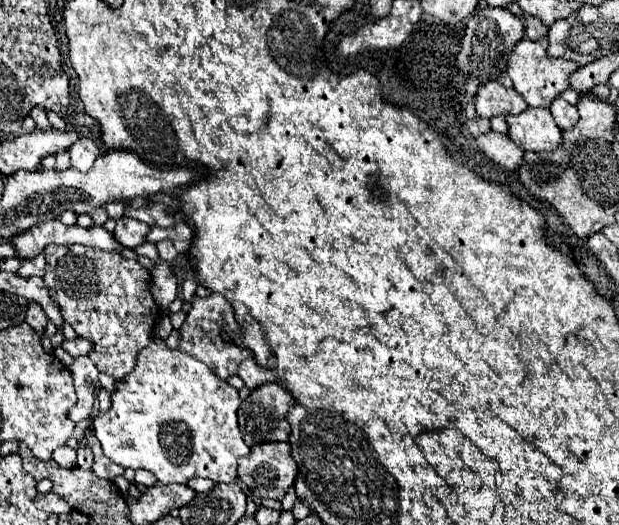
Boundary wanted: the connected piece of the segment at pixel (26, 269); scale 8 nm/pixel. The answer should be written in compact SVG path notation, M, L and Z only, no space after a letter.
M40 253L40 255L36 255L34 259L26 259L26 261L22 263L18 275L22 275L22 277L32 277L32 275L42 277L42 275L44 275L44 265L46 265L46 261L44 261L44 255Z

